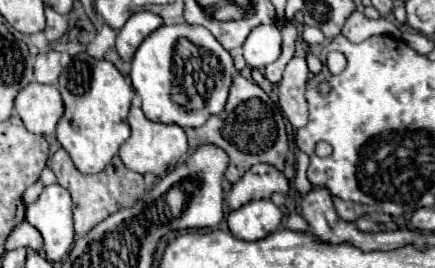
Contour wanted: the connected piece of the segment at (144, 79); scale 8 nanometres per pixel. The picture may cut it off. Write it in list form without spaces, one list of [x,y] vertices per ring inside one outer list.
[[[163,25],[135,51],[129,77],[143,101],[147,119],[179,127],[203,127],[211,115],[221,113],[225,107],[233,77],[233,57],[205,27]]]

